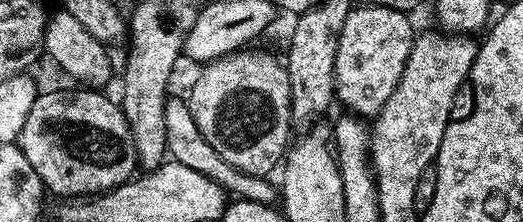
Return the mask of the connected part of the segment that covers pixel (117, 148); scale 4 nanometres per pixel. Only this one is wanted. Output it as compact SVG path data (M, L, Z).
M75 88L79 90L51 90L48 94L40 93L36 97L33 108L29 108L29 116L25 120L25 128L20 132L17 145L25 152L25 160L29 160L29 164L33 164L33 172L37 172L37 176L41 176L44 187L48 191L51 190L55 194L60 194L63 200L79 200L84 196L98 196L105 194L107 191L117 188L122 182L130 182L137 170L135 160L135 149L133 148L133 136L129 132L129 124L123 115L123 107L118 101L115 102L111 98L106 98L103 92L95 88Z

